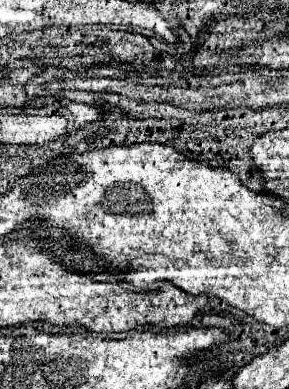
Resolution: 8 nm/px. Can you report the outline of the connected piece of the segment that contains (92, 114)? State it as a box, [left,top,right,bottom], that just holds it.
[63,102,101,128]

